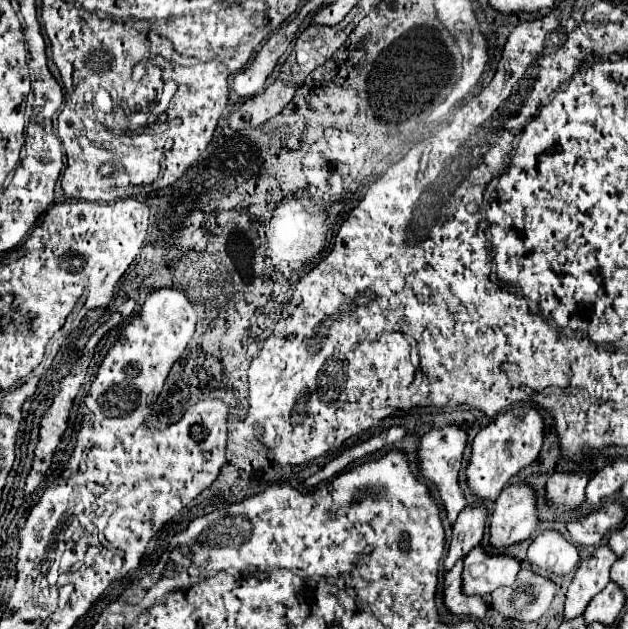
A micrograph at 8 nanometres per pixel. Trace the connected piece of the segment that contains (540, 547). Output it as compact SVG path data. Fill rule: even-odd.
M541 531L527 551L529 561L543 573L569 573L579 563L579 551L559 531Z

